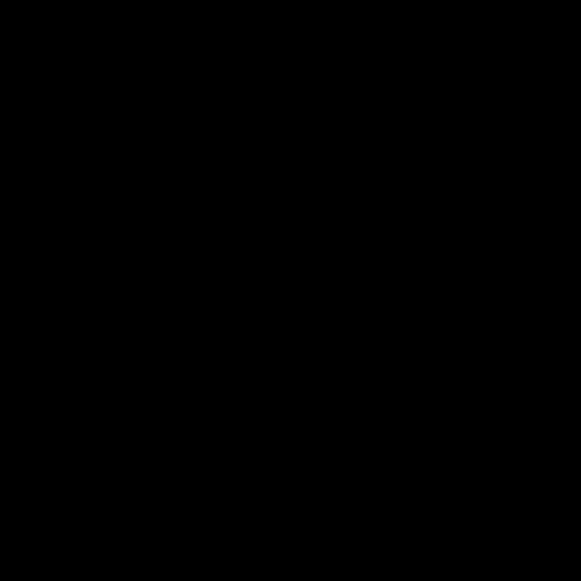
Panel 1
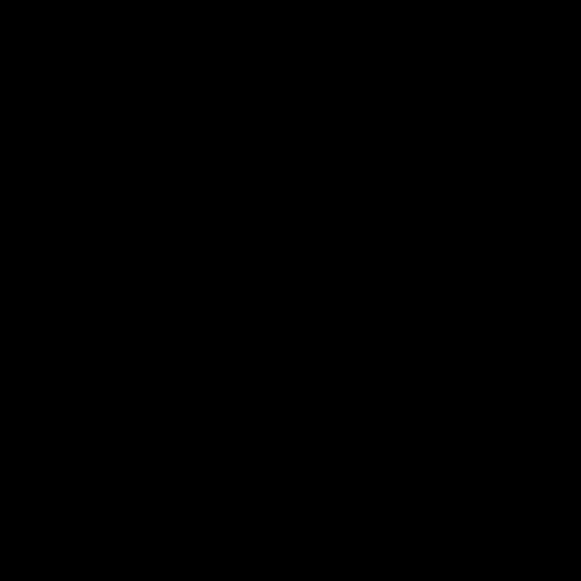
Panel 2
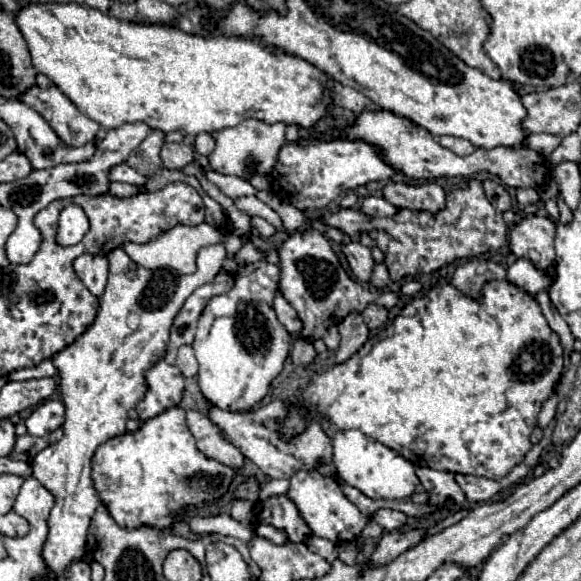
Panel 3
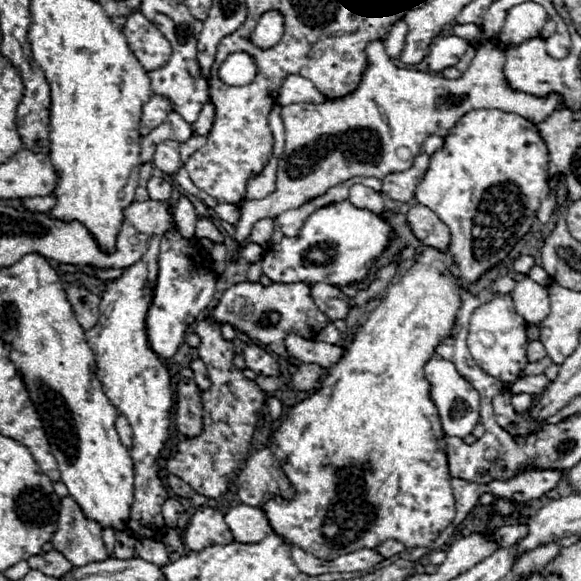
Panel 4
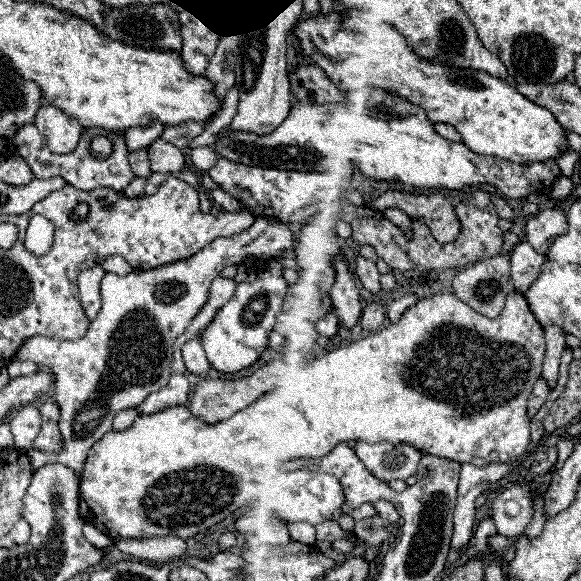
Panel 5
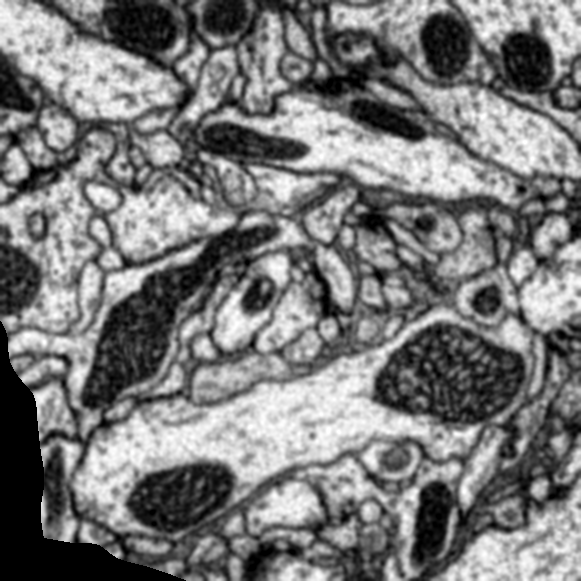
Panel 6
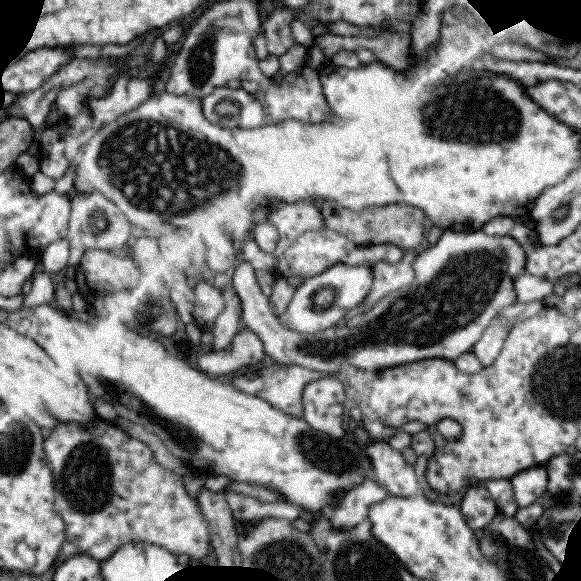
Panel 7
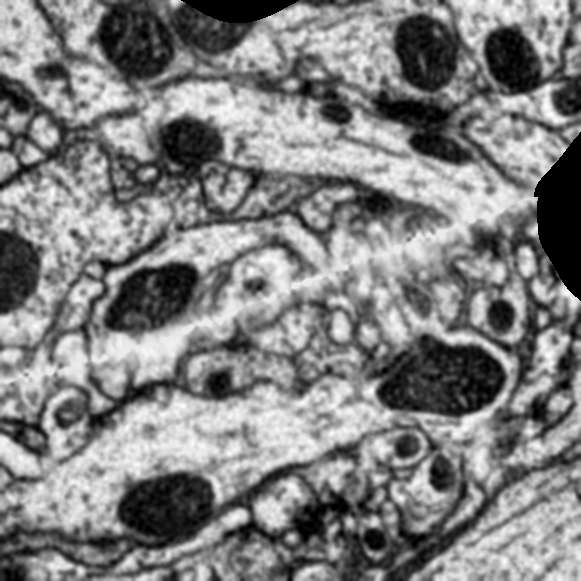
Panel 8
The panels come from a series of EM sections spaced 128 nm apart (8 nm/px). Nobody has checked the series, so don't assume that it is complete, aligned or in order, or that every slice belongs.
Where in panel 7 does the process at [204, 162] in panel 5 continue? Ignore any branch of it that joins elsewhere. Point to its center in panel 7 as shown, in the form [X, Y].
[322, 400]

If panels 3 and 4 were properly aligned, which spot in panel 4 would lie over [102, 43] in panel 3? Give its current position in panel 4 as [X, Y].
[66, 74]

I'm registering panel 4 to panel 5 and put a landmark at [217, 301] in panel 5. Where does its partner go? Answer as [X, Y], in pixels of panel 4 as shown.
[303, 219]

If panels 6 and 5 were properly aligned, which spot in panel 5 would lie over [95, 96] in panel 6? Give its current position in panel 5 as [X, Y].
[94, 102]

